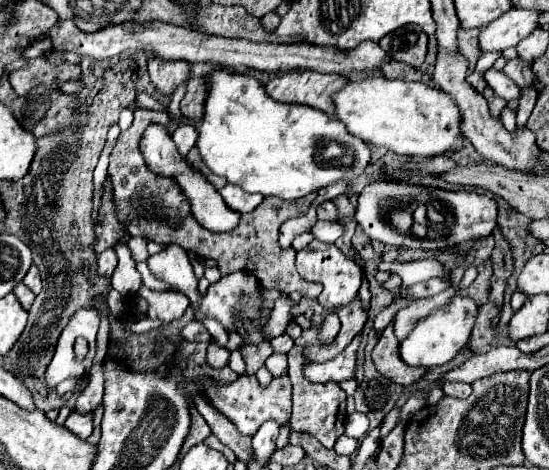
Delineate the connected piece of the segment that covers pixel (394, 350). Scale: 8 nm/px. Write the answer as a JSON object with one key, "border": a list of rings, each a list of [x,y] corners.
{"border":[[[393,321],[383,330],[379,344],[373,350],[373,362],[385,378],[389,378],[389,380],[393,380],[395,384],[401,384],[401,386],[413,384],[423,376],[423,368],[407,366],[399,358],[399,340],[393,334]]]}

